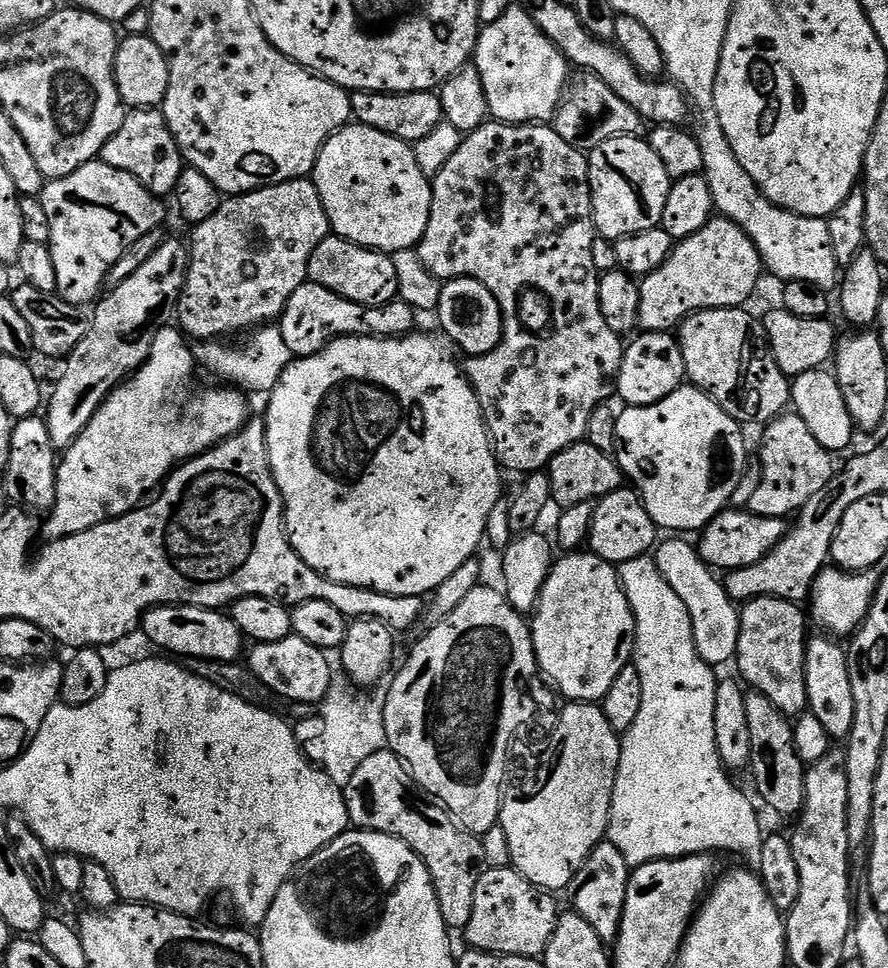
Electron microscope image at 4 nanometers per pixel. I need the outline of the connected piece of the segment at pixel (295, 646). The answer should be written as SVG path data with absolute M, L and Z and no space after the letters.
M295 634L282 638L282 642L253 643L247 649L246 668L269 688L273 697L280 696L287 702L320 705L326 698L334 681L329 653L323 648L306 642L306 638Z

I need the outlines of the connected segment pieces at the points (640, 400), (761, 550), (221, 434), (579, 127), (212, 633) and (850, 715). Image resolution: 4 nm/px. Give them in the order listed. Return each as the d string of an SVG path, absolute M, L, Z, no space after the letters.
M641 331L636 338L633 344L629 343L625 347L624 361L620 367L620 376L616 379L616 387L618 396L625 400L625 405L645 408L647 404L657 404L675 388L681 387L685 383L686 373L680 341L671 331Z
M725 510L716 515L699 533L698 551L701 559L713 570L731 570L754 566L788 533L790 524L783 516L759 516L751 510Z
M176 326L160 328L152 343L150 354L147 360L144 361L144 365L137 368L124 383L116 385L116 387L109 392L107 398L102 401L100 408L94 414L94 418L90 418L86 430L82 430L80 437L77 438L69 448L63 449L56 470L56 504L47 513L46 519L48 519L48 525L46 525L45 528L43 525L42 528L42 536L45 536L43 538L45 541L51 542L54 540L61 540L67 536L73 536L74 534L82 534L82 530L90 530L102 522L124 516L128 512L135 510L135 508L141 507L141 505L145 503L146 497L149 494L155 493L157 489L163 485L164 481L172 475L177 466L183 464L185 460L192 460L195 456L200 456L203 452L207 452L208 449L214 447L214 445L220 443L220 441L230 438L235 432L240 431L240 429L244 427L250 416L250 413L248 413L248 404L244 401L244 399L246 399L245 393L232 386L200 388L197 392L192 392L192 375L194 375L195 372L198 372L198 365L196 359L192 356L192 350L185 333Z
M581 71L571 77L564 98L556 110L554 127L562 142L570 142L570 146L585 154L610 138L643 137L646 132L646 122L638 114L638 110L634 110L634 106L626 106L626 102L622 102L622 98L618 98L618 94L614 94L614 90L606 86L606 82L602 82L602 78Z
M187 606L151 608L142 617L142 629L149 636L150 642L160 652L164 651L161 653L171 654L176 658L192 657L235 664L241 659L246 648L246 638L238 630L231 615L210 608L189 608Z
M816 634L809 639L804 654L804 677L806 678L806 694L808 695L807 711L822 722L826 734L830 734L833 741L847 741L850 730L854 726L854 690L850 690L850 670L848 669L848 654L843 647L839 648L835 639L824 634Z

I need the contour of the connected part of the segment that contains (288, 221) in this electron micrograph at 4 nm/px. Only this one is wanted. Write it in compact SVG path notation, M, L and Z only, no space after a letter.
M305 178L256 188L243 196L229 195L217 212L195 225L191 232L188 273L174 312L177 317L180 315L179 327L193 341L220 340L232 338L228 336L235 332L255 330L279 317L290 294L308 280L308 259L318 242L330 234L330 225L315 183Z

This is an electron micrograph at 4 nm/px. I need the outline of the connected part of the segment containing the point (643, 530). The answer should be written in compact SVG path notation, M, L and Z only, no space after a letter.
M622 486L618 491L612 492L609 496L604 496L600 500L595 501L596 509L594 510L594 518L588 527L587 547L595 552L597 556L604 559L607 564L619 566L630 562L630 558L638 558L639 556L649 555L657 547L658 529L656 524L650 518L650 514L646 510L646 506L640 501L640 493L631 487Z

